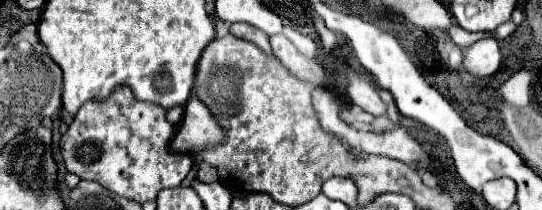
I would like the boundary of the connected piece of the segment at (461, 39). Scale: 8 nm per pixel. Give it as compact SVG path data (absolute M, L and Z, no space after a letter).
M453 23L453 27L449 27L449 37L463 49L463 47L467 47L467 45L473 45L473 43L479 41L479 39L489 37L489 33L471 33L471 31L465 31L465 29L461 29L459 25Z

